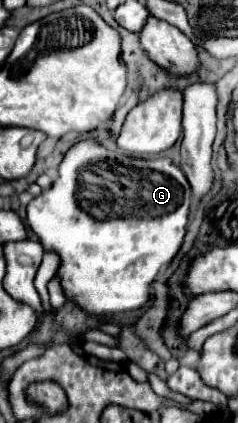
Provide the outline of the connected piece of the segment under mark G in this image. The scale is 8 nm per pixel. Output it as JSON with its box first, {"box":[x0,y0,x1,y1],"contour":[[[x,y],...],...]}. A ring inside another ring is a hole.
{"box":[28,141,190,315],"contour":[[[80,141],[78,145],[74,145],[66,155],[64,161],[60,163],[60,175],[58,179],[52,183],[52,187],[44,193],[40,193],[36,199],[30,201],[28,205],[28,223],[30,229],[40,237],[40,243],[44,245],[44,249],[54,249],[58,251],[62,263],[58,269],[58,275],[62,277],[62,287],[66,297],[74,299],[82,309],[88,309],[90,313],[102,315],[102,313],[122,313],[122,311],[136,311],[142,309],[148,301],[150,301],[150,285],[156,279],[160,267],[168,265],[172,261],[172,257],[178,253],[184,233],[186,233],[186,225],[188,225],[188,209],[190,209],[190,185],[184,177],[184,173],[168,159],[168,157],[158,157],[158,159],[132,159],[126,157],[122,153],[116,151],[108,151],[104,147],[100,147],[94,141]]]}

